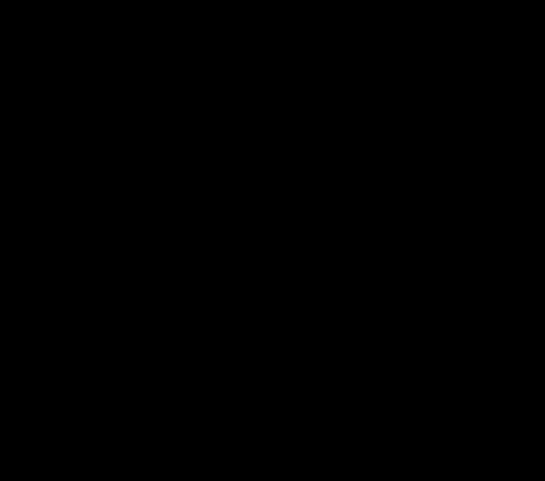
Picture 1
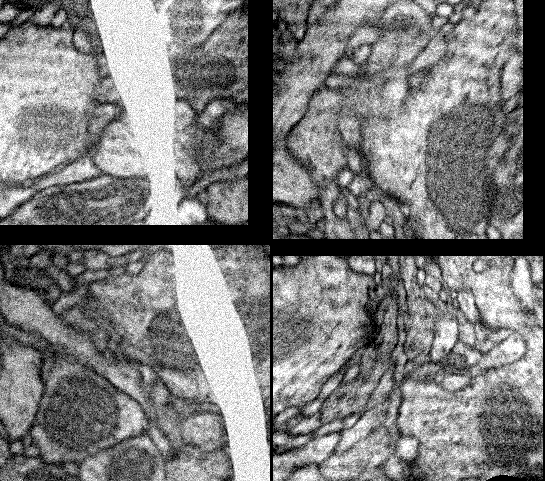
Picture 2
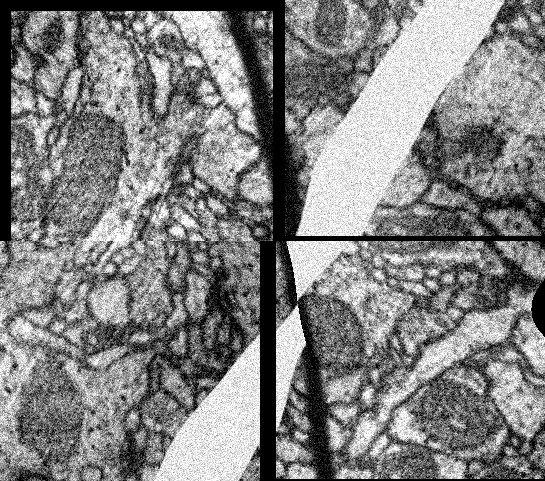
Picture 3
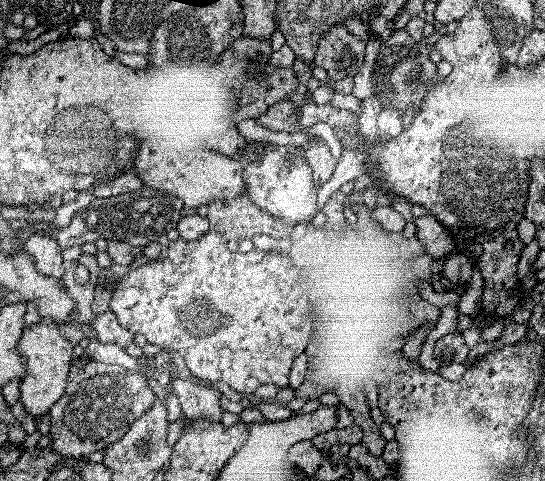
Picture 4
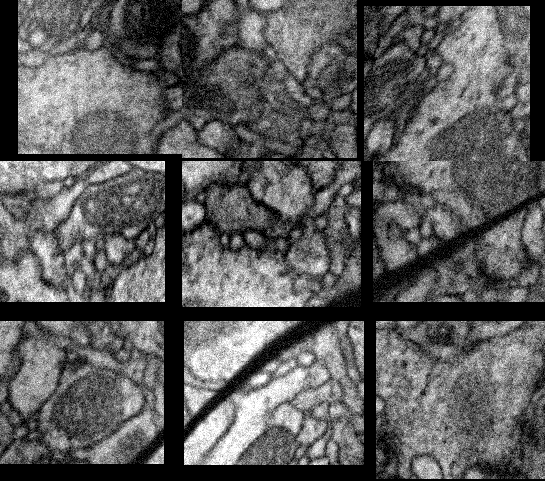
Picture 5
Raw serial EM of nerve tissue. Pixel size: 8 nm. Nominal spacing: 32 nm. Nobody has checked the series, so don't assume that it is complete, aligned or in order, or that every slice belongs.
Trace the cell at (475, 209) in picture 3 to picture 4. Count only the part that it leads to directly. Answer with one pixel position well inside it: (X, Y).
(127, 183)

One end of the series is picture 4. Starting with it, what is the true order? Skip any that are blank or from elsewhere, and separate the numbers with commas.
4, 5, 2, 3

